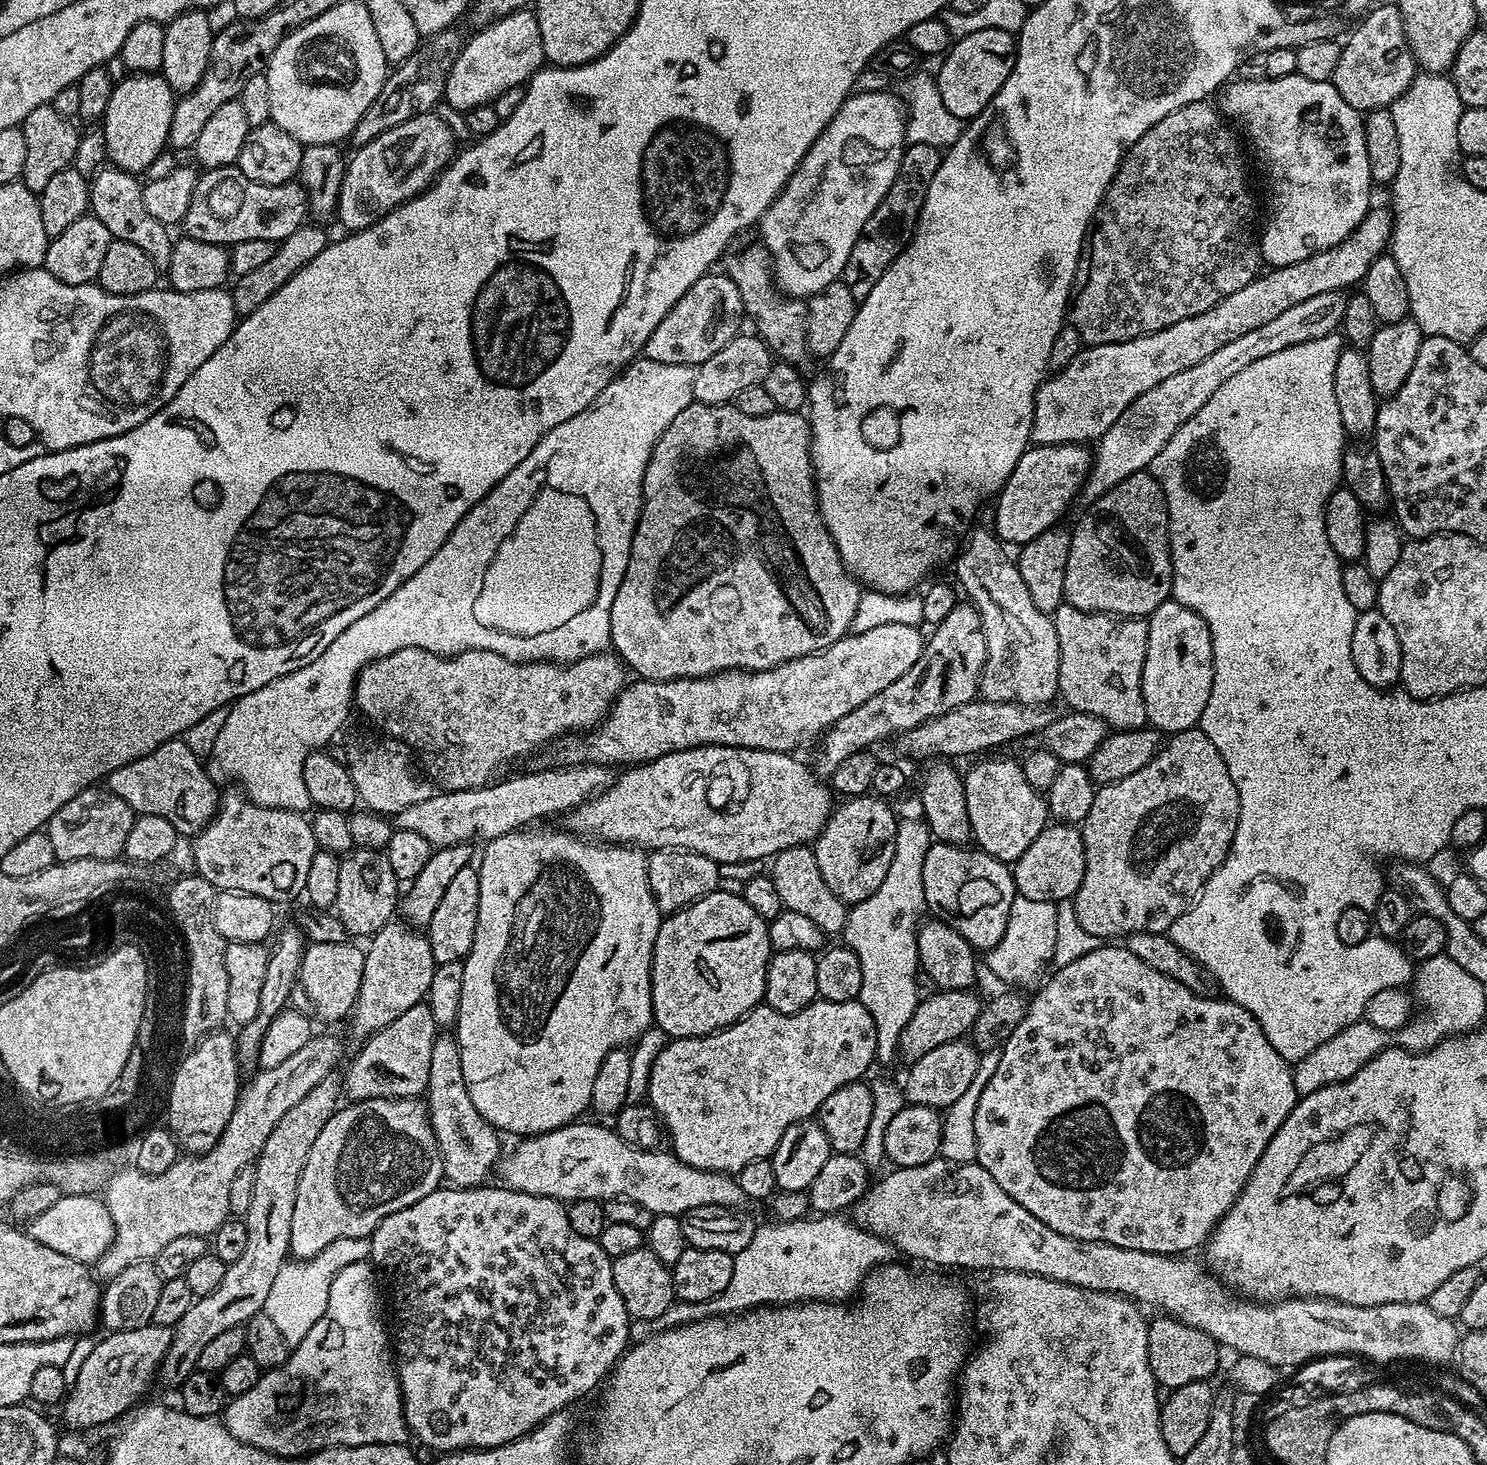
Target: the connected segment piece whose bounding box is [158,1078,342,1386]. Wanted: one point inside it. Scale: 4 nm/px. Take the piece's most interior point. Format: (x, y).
(241, 1295)

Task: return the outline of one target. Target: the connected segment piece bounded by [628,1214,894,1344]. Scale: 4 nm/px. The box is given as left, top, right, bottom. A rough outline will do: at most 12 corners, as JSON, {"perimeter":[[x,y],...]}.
{"perimeter":[[840,1214],[761,1223],[722,1294],[632,1320],[629,1341],[711,1316],[851,1301],[893,1259]]}

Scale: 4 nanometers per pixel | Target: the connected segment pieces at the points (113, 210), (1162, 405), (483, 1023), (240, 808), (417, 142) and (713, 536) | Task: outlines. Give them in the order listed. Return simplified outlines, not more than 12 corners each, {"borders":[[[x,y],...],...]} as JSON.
{"borders":[[[104,166],[90,180],[91,215],[113,240],[170,266],[169,225],[146,210],[131,172]],[[1314,294],[1138,394],[1095,445],[1083,499],[1151,469],[1222,382],[1333,335],[1348,296]],[[635,846],[478,856],[454,1035],[478,1114],[579,1121],[652,1019]],[[223,793],[191,841],[221,892],[303,897],[311,819]],[[435,111],[351,153],[349,233],[431,188],[458,151]],[[693,402],[611,647],[642,680],[849,635],[803,411]]]}

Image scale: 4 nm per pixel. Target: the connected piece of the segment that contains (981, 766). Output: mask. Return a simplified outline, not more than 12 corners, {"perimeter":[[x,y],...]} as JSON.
{"perimeter":[[1004,754],[963,773],[981,852],[1011,865],[1048,827],[1041,789]]}

